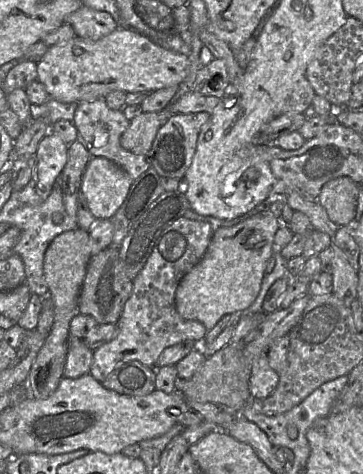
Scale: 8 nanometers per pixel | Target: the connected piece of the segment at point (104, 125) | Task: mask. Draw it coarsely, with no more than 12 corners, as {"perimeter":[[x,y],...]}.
{"perimeter":[[104,99],[77,103],[72,122],[92,157],[133,180],[151,167],[121,146],[130,121]]}

